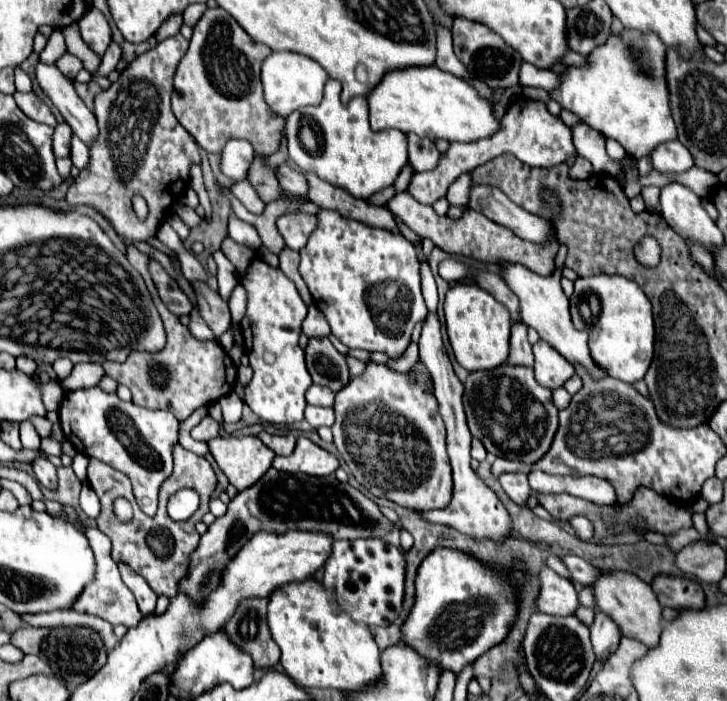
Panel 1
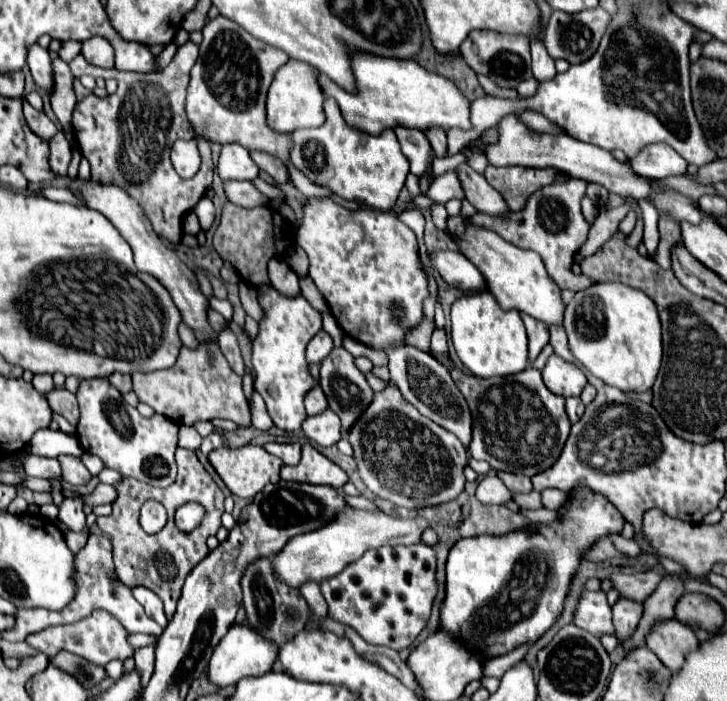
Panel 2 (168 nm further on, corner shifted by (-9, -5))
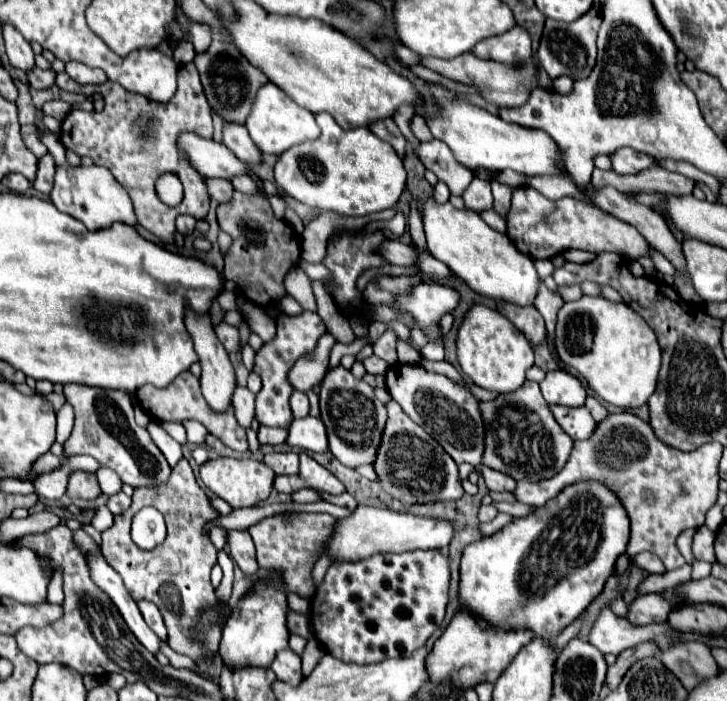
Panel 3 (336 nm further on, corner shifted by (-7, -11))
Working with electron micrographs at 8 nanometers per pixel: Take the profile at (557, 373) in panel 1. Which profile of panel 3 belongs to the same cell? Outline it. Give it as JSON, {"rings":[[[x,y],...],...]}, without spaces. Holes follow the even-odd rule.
{"rings":[[[563,369],[547,373],[547,377],[541,381],[541,393],[547,403],[565,407],[581,407],[587,397],[587,391],[581,381]]]}

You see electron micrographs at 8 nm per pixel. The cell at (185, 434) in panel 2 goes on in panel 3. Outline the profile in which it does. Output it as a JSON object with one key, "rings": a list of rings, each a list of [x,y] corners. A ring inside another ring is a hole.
{"rings":[[[151,419],[149,421],[149,425],[147,425],[147,431],[149,431],[149,435],[151,435],[151,439],[155,441],[155,445],[163,451],[163,455],[167,457],[167,461],[169,461],[169,465],[173,467],[181,457],[183,457],[183,453],[181,453],[181,445],[161,427],[161,423],[157,423],[155,419]]]}

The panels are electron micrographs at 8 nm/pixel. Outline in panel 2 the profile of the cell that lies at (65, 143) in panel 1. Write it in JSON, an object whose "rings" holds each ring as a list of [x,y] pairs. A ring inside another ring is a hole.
{"rings":[[[59,131],[49,141],[49,165],[51,171],[59,177],[67,177],[67,165],[71,161],[71,143],[65,139],[63,131]]]}

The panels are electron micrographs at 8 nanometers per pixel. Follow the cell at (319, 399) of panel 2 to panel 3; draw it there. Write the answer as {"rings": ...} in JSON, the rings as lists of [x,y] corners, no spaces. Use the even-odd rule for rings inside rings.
{"rings":[[[295,391],[295,393],[291,395],[291,401],[289,401],[289,403],[291,403],[291,411],[293,411],[295,417],[307,417],[307,415],[309,415],[311,405],[309,405],[309,399],[307,399],[305,393]]]}

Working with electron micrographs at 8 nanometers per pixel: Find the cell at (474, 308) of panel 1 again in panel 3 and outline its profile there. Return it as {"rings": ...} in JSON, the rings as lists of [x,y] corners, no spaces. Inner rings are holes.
{"rings":[[[473,305],[455,337],[457,345],[457,361],[461,365],[461,371],[471,377],[471,381],[483,389],[507,393],[515,391],[525,383],[525,371],[533,365],[533,349],[525,335],[505,319],[497,309],[489,309],[485,305]]]}

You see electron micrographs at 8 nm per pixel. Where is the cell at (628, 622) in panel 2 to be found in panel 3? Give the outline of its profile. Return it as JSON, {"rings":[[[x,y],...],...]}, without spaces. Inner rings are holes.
{"rings":[[[639,595],[633,603],[627,607],[627,619],[633,625],[649,625],[649,623],[663,623],[667,621],[667,613],[671,611],[671,605],[659,595]]]}

